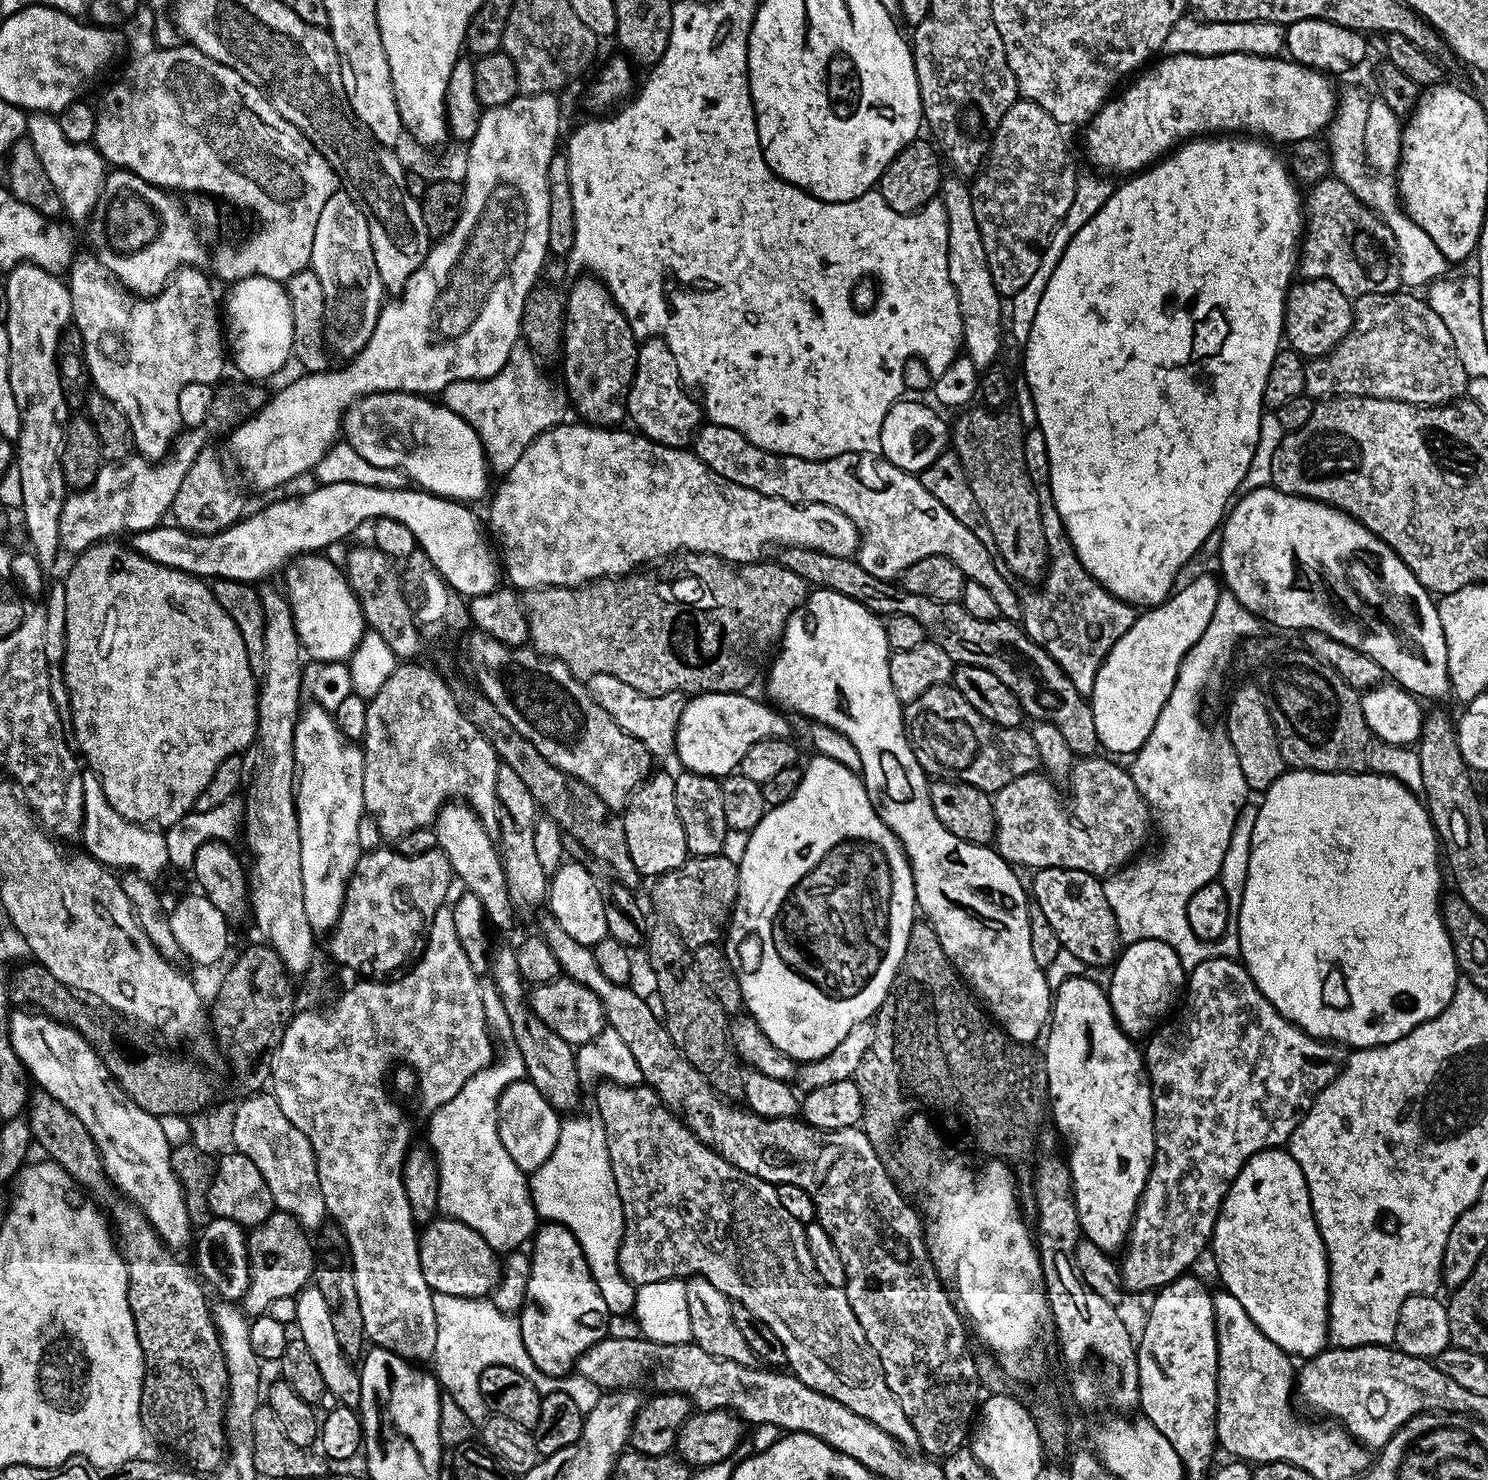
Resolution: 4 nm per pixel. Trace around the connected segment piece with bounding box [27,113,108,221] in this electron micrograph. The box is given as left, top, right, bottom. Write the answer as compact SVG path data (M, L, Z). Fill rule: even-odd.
M31 113L27 120L27 132L27 139L37 151L46 178L50 178L50 186L54 186L66 216L68 212L67 219L84 220L87 216L89 219L96 211L96 203L100 201L100 191L104 188L104 177L108 172L104 157L93 145L70 142L62 133L59 119L49 113Z

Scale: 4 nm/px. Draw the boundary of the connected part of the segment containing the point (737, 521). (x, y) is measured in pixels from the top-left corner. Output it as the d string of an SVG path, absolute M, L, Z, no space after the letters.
M561 422L554 428L547 428L547 430L544 431L537 440L532 440L526 446L526 450L522 454L522 458L518 458L518 462L514 462L514 466L509 470L509 472L503 473L501 480L504 481L502 481L501 484L497 486L497 488L495 485L494 491L490 496L492 505L490 505L488 508L488 520L486 516L486 524L490 529L491 539L494 541L495 547L498 549L498 556L502 561L503 575L506 577L507 583L509 585L515 586L517 589L531 590L533 588L575 588L578 584L586 584L589 580L600 580L604 576L626 576L630 572L637 571L637 569L639 569L641 566L651 565L653 562L659 561L661 558L671 558L681 552L705 552L711 556L718 556L722 560L727 560L728 563L733 566L747 566L757 563L757 561L763 557L760 555L763 554L764 548L770 547L771 544L777 544L777 549L780 550L785 548L813 548L819 552L834 554L838 558L852 558L857 555L858 549L860 547L860 531L856 529L854 522L850 522L850 518L846 518L846 514L842 514L830 506L826 506L825 504L791 504L790 502L786 502L777 496L767 496L761 492L750 490L746 486L738 486L737 484L732 484L726 478L722 478L718 474L714 474L712 471L710 471L709 468L706 467L702 461L700 461L691 451L685 450L684 448L667 448L664 444L653 444L647 436L636 430L631 430L632 432L619 432L621 429L616 426L610 428L602 428L599 426L589 426L584 422L575 422L576 424L568 423L569 422Z

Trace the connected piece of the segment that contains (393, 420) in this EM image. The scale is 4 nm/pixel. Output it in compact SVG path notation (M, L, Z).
M375 392L361 396L348 407L342 421L342 436L349 449L357 452L371 466L397 468L417 489L445 496L447 500L473 502L489 495L490 465L484 455L484 443L478 434L458 414L445 408L443 403L431 404L431 399L410 392Z

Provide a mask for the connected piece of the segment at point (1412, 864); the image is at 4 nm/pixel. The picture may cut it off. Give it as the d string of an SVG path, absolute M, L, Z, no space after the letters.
M1286 770L1279 778L1268 787L1267 792L1263 793L1256 809L1256 821L1254 822L1254 838L1252 839L1252 849L1250 850L1250 870L1246 874L1246 890L1242 894L1242 906L1238 913L1238 919L1235 921L1234 928L1240 938L1239 959L1245 968L1248 969L1250 978L1258 986L1258 990L1268 1001L1276 1007L1282 1015L1291 1022L1297 1024L1308 1036L1316 1036L1319 1040L1330 1040L1341 1046L1347 1046L1352 1050L1362 1048L1377 1048L1379 1044L1389 1044L1414 1030L1422 1022L1430 1022L1442 1014L1442 1010L1448 1008L1448 1003L1456 992L1458 983L1458 969L1452 943L1448 937L1448 931L1444 925L1444 919L1440 917L1440 901L1442 891L1440 892L1440 868L1442 872L1442 845L1437 837L1436 828L1432 825L1432 819L1428 813L1427 807L1417 793L1412 792L1402 782L1392 776L1380 775L1371 770L1362 772L1306 772L1303 770Z

